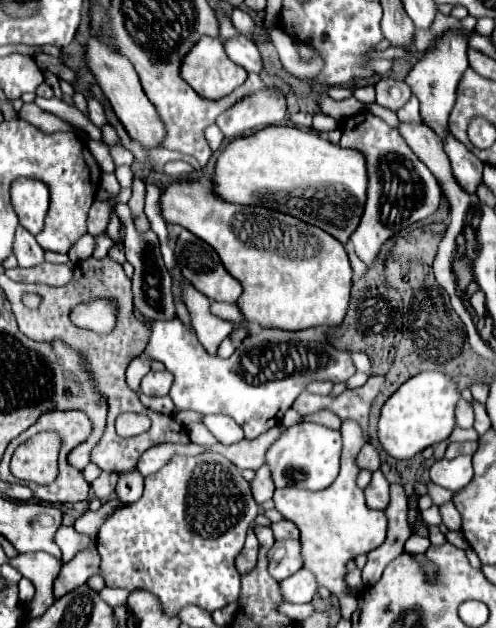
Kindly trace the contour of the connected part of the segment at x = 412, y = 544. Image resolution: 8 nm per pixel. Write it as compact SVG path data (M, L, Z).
M413 533L413 535L407 539L407 543L405 543L405 551L407 551L407 553L425 553L429 545L431 545L429 539L419 537L419 535Z

